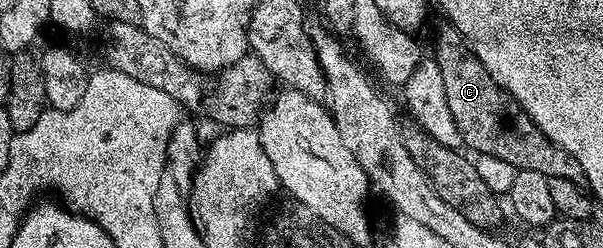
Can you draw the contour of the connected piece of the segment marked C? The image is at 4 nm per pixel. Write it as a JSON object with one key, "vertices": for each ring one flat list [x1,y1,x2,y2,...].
{"vertices":[[444,23,436,33,434,58,442,73,446,105,450,107,450,114,453,115,457,131,461,133,463,144,472,148,473,154,505,160,517,170,542,171,542,175,549,178,561,177,570,179,575,185,585,184,578,159,551,141,532,122,530,115,526,115,524,108,502,86,494,83,494,79,490,79,490,71,482,67,480,60,472,53,472,48,451,23]]}

